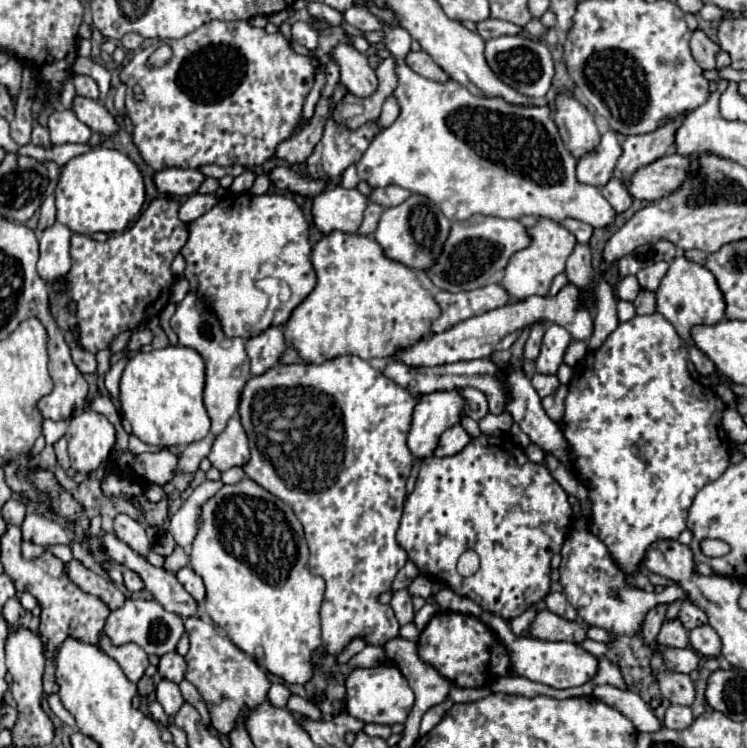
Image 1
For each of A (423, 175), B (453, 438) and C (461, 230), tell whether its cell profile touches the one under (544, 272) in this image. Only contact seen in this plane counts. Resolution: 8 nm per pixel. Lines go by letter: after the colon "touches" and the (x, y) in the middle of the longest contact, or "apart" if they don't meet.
A: touches (550, 219)
B: apart
C: touches (519, 250)

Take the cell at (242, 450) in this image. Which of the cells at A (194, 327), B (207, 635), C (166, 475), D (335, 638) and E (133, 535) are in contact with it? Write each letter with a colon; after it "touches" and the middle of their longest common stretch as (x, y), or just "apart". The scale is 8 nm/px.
A: touches (219, 433)
B: apart
C: apart
D: touches (247, 438)
E: apart

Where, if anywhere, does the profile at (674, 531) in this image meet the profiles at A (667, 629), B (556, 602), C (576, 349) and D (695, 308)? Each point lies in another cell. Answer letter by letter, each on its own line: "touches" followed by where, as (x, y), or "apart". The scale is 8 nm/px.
A: apart
B: apart
C: touches (581, 360)
D: touches (676, 331)

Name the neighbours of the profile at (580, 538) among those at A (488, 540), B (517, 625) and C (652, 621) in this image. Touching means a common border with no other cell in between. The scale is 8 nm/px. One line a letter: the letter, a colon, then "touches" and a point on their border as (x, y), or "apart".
A: touches (564, 540)
B: apart
C: touches (647, 613)

